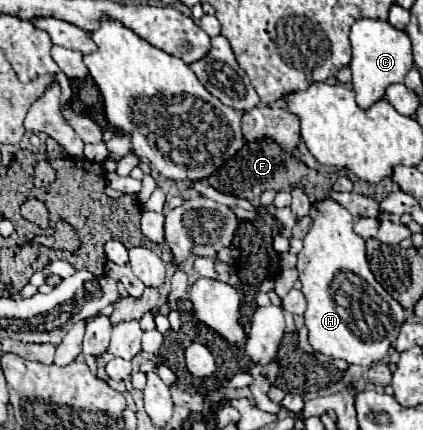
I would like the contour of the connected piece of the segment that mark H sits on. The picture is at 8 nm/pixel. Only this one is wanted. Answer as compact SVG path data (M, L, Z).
M322 199L310 205L312 225L304 235L304 249L298 253L296 271L302 283L302 293L308 301L304 319L308 329L310 345L332 359L344 359L350 365L372 365L386 357L392 347L400 325L406 319L406 311L402 305L386 293L386 289L374 279L364 251L364 239L354 231L354 217L338 205L334 199Z

